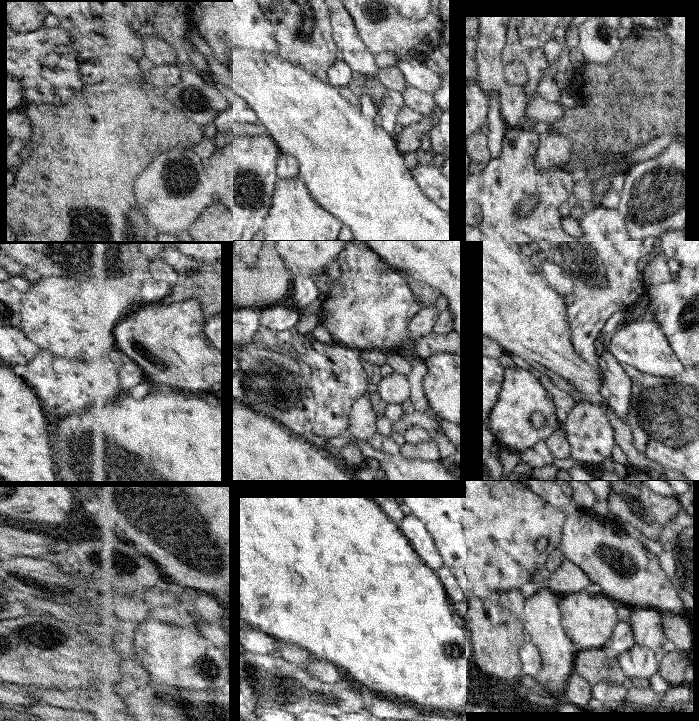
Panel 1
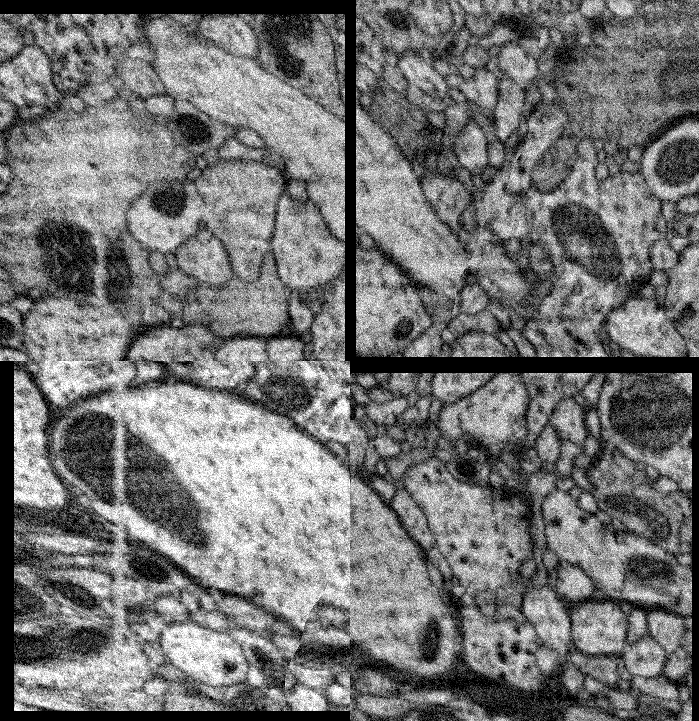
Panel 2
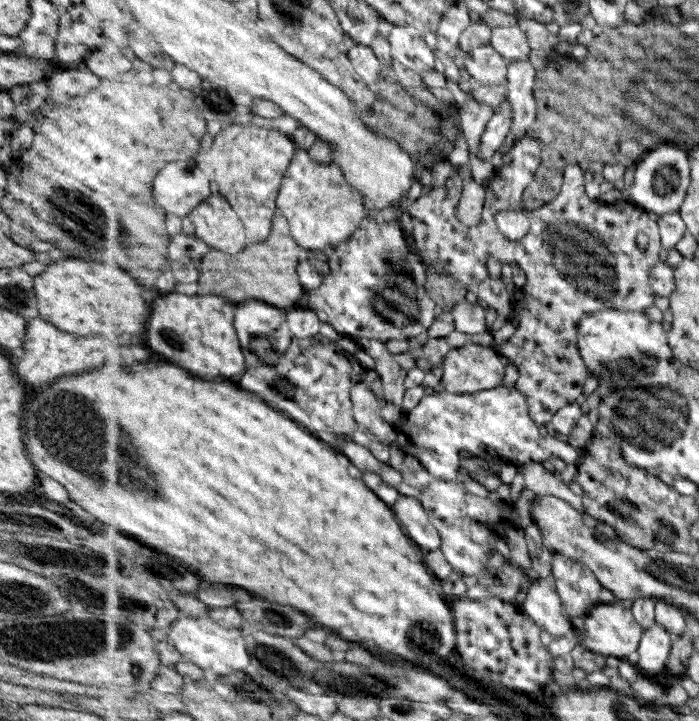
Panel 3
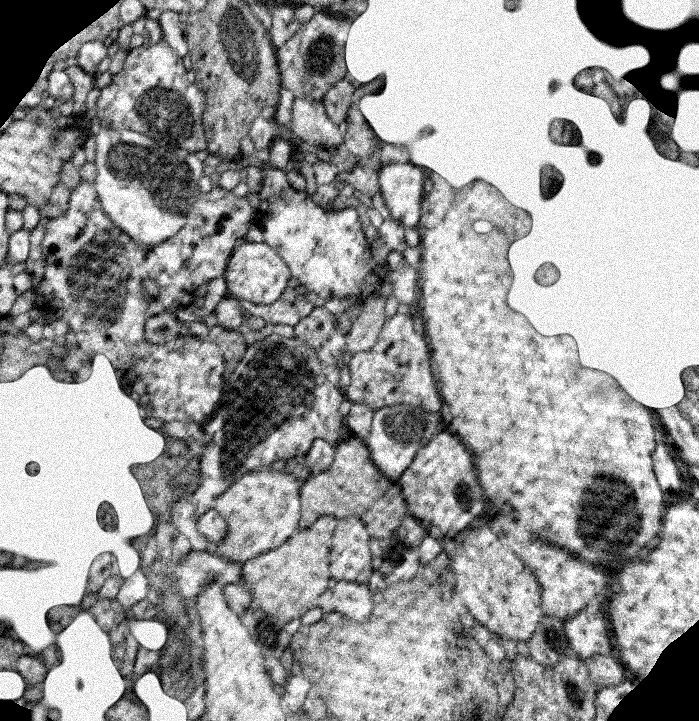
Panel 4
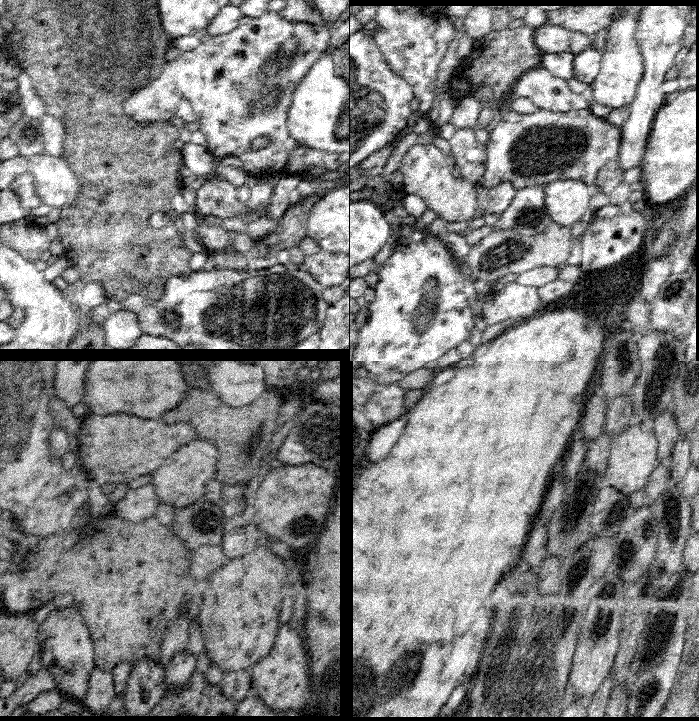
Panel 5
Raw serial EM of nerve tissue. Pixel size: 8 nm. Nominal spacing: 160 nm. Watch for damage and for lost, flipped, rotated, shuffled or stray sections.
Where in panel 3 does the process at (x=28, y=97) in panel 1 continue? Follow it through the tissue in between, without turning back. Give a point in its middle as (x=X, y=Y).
(x=37, y=40)

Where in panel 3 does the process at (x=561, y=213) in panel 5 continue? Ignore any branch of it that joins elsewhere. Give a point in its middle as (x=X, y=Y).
(x=543, y=603)

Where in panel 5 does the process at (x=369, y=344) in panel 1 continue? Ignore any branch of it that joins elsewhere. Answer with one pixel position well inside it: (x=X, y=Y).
(x=278, y=313)

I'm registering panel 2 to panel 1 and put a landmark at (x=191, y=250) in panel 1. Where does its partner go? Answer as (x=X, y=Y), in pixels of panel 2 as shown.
(x=193, y=276)

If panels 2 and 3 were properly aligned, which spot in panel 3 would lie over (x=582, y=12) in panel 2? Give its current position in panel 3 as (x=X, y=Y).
(x=570, y=31)

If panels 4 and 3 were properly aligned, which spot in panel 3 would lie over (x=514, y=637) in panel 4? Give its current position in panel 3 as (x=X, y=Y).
(x=43, y=264)

